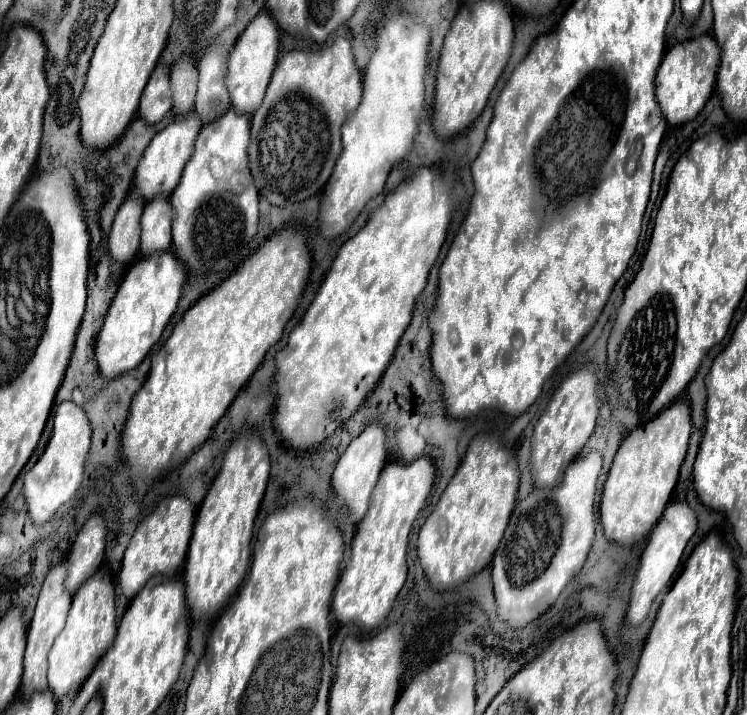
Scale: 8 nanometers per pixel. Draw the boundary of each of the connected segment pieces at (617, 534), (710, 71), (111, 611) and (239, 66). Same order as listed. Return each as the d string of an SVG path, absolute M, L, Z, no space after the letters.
M674 401L658 417L634 429L622 441L608 473L600 503L602 527L608 541L620 545L634 545L652 531L672 497L680 465L688 451L690 433L690 407L684 401Z
M702 35L698 39L678 43L666 50L662 65L656 73L655 86L656 99L658 99L660 111L666 117L668 125L672 127L684 125L702 111L702 107L706 105L714 89L719 63L720 47L716 39L710 35Z
M98 571L78 593L74 595L66 627L56 637L50 657L48 657L48 683L50 691L56 699L64 697L68 691L80 687L84 679L92 673L98 659L106 653L116 637L118 621L116 621L116 587L108 573Z
M260 11L254 21L246 27L246 31L238 37L230 59L228 59L228 73L226 73L226 87L230 89L230 101L232 107L238 109L238 113L252 115L258 105L262 105L262 97L266 93L266 87L270 83L272 71L276 67L278 59L278 25L276 21L266 13Z

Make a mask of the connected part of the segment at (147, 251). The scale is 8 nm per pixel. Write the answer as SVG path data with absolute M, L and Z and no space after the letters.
M154 199L144 207L142 213L142 243L140 243L140 253L144 257L168 251L172 245L172 233L170 233L170 223L172 223L172 207L168 199Z

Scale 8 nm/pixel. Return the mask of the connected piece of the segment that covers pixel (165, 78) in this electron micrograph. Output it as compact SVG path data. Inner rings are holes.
M160 61L142 93L140 101L140 117L154 125L158 123L168 111L172 109L172 97L170 97L170 65Z

